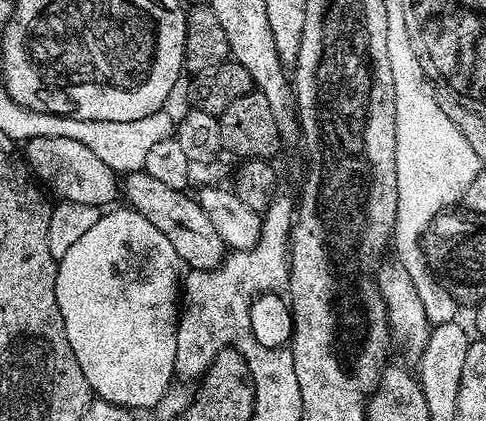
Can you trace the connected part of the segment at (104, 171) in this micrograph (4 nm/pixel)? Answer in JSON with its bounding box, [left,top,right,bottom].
[23,137,120,208]

